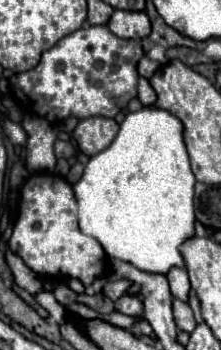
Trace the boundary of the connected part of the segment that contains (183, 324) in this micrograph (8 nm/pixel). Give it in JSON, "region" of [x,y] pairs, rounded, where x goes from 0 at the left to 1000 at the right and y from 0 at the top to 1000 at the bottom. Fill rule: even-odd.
{"region":[[[783,854],[783,906],[792,906],[792,923],[801,923],[801,934],[819,946],[864,951],[891,934],[882,906],[873,906],[873,889],[864,889],[864,877],[837,860]]]}

